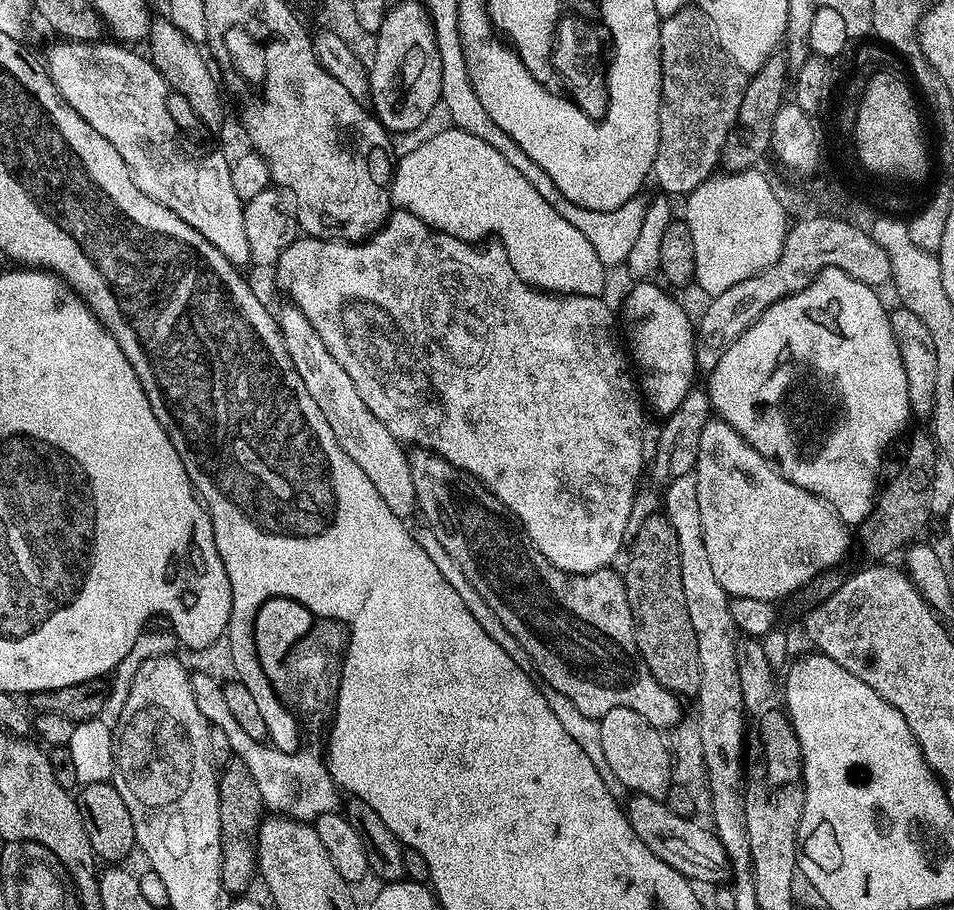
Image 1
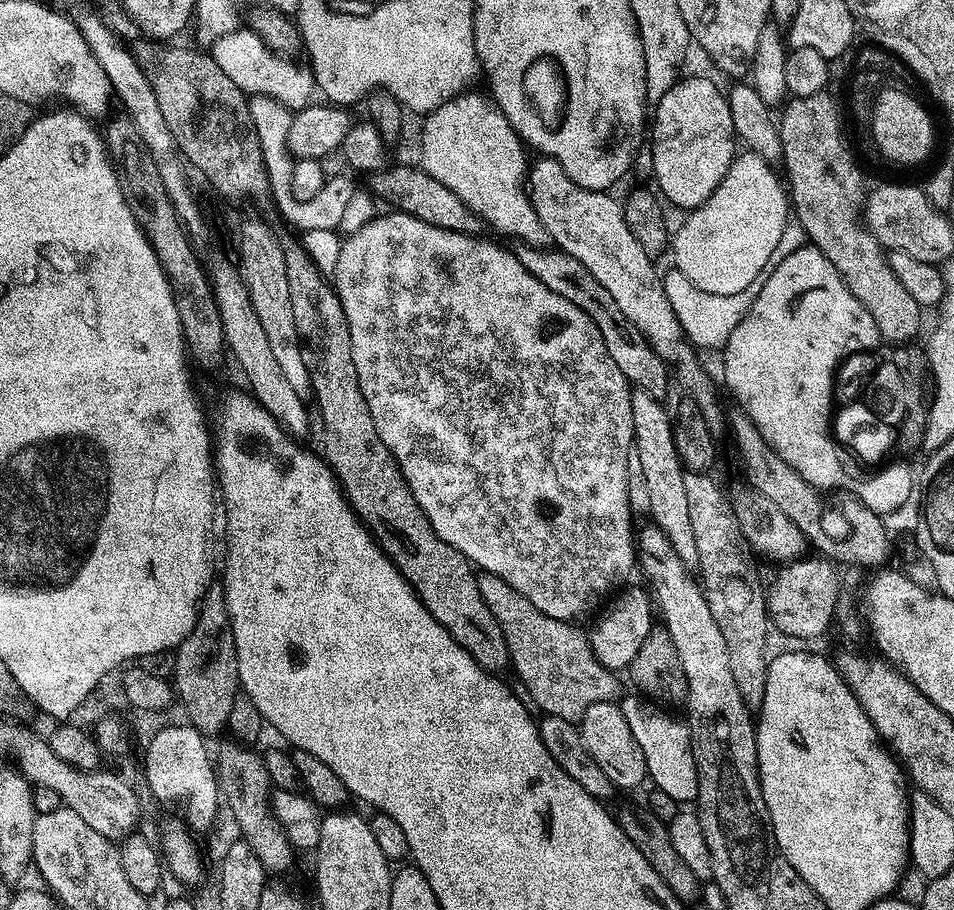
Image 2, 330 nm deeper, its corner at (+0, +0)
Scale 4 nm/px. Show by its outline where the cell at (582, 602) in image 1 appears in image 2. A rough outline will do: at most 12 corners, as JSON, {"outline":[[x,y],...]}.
{"outline":[[502,623],[543,715],[580,721],[615,701],[613,669],[575,623]]}

